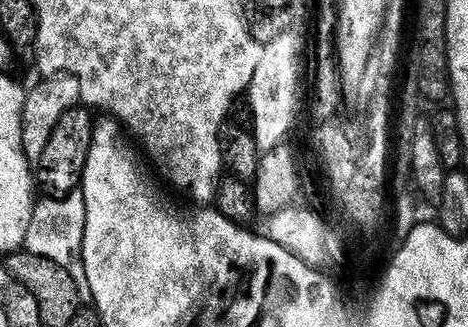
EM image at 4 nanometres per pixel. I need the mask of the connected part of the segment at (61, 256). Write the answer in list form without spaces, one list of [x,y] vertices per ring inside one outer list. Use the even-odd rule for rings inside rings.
[[[81,189],[71,192],[65,198],[42,197],[33,207],[31,228],[27,228],[27,240],[24,249],[34,258],[43,258],[54,266],[63,268],[71,280],[75,280],[75,288],[79,288],[79,300],[83,304],[92,303],[91,284],[87,284],[87,272],[83,264],[81,249],[87,228],[87,204]]]

